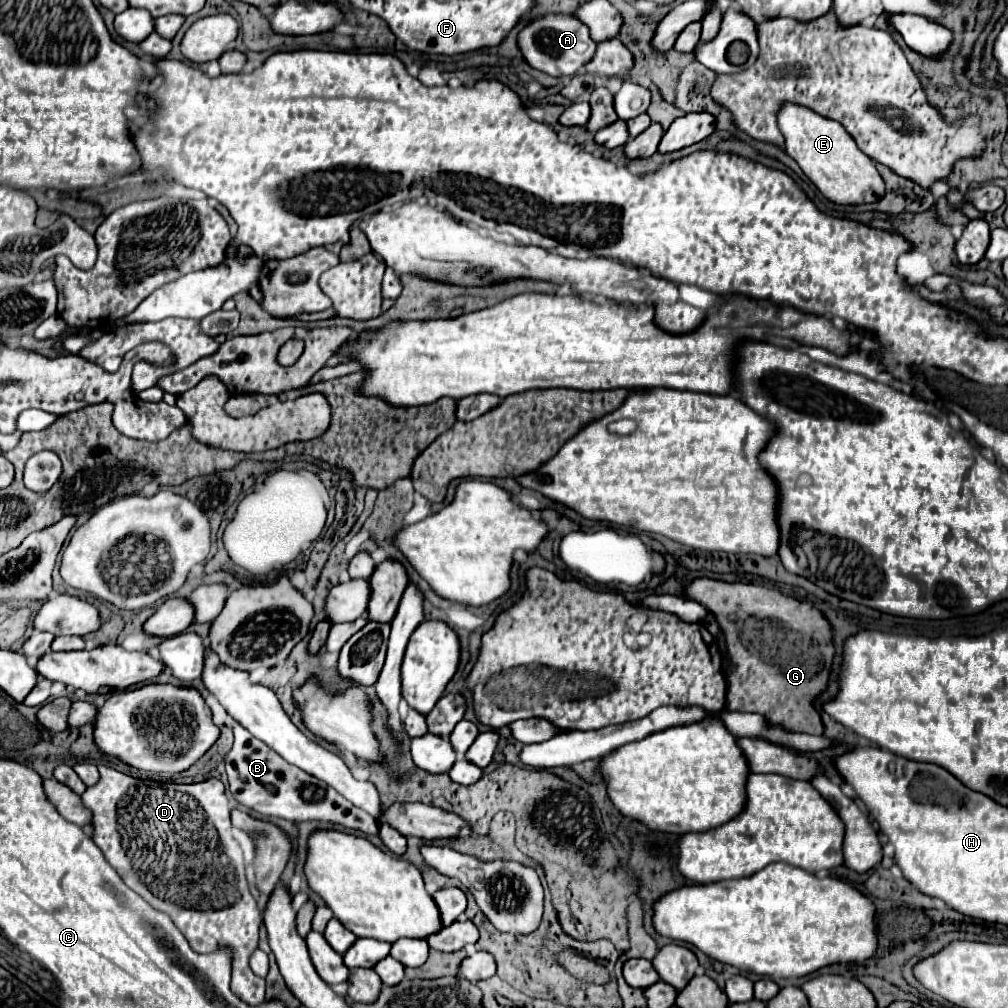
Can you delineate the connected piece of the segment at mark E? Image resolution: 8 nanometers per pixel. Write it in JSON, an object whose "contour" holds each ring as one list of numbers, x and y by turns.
{"contour":[[786,104,778,112,778,126,786,138,786,154,798,162,802,172,830,202,860,206,878,202,886,194,886,186,874,162,856,146,842,124,826,120,810,108]]}

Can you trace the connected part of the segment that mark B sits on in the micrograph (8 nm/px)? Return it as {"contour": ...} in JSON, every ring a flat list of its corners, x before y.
{"contour":[[232,722,232,730,234,730,234,746,226,756,226,774,230,782,230,792,238,802,242,802,248,808,254,808,256,812,280,816,294,822,320,820,340,824,348,830,360,830,364,834,380,832,380,826,376,828,376,818,372,818,358,806,352,806,352,802,342,798,342,794,338,794,326,782,282,760,282,756,270,750,262,740,254,738,238,722]]}

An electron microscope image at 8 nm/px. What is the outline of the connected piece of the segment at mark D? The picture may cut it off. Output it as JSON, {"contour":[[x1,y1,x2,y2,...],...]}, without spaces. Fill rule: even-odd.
{"contour":[[100,766,98,770,100,780,86,788,82,802,94,814,94,842,106,860,126,886,176,922,190,948,208,954,218,946,232,946,234,970,230,988,246,1004,262,1004,264,980,248,964,250,954,258,948,262,914,248,890,242,848,232,836,230,802,220,778,208,778,196,784,160,784,152,780,138,782,110,766],[124,794,126,798,122,798],[120,800,122,806,118,806]]}

